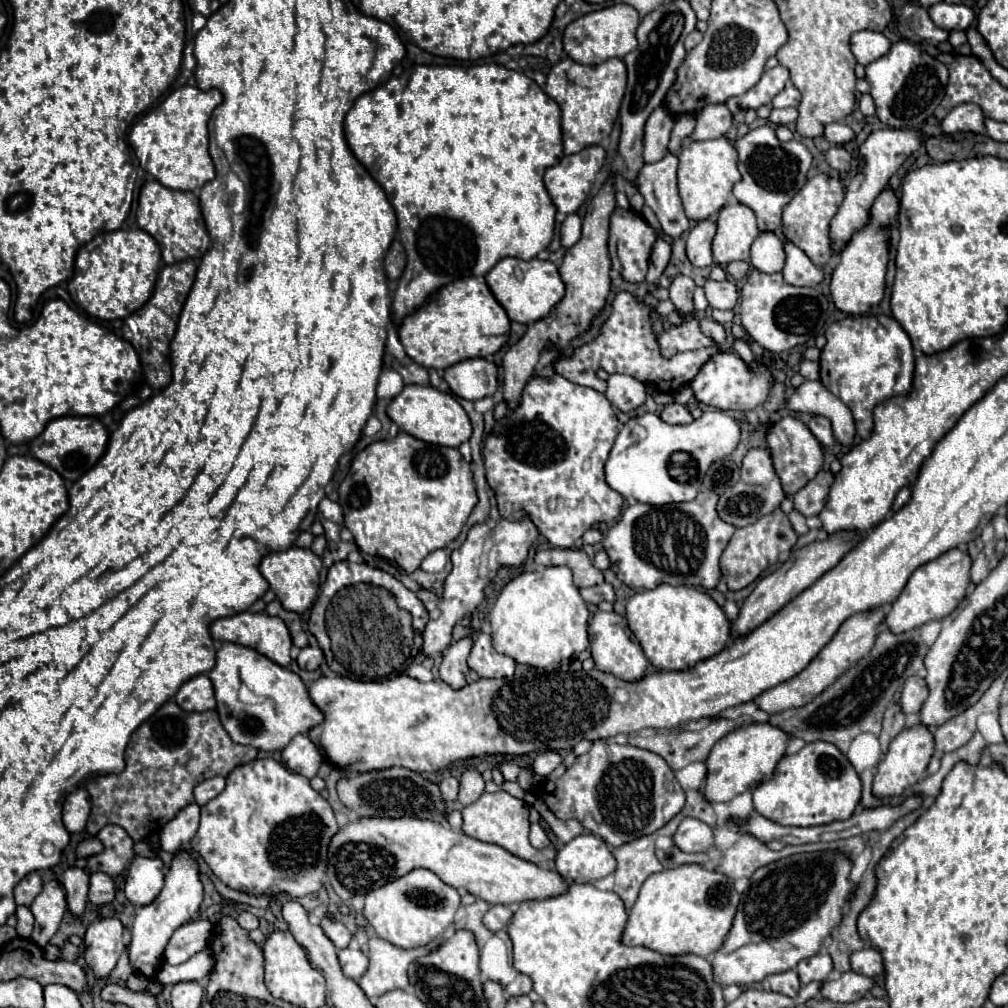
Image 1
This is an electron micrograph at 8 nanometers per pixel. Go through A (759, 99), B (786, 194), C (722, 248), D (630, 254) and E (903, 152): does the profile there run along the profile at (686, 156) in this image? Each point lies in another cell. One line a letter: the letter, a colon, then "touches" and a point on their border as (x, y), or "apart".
A: apart
B: touches (737, 167)
C: touches (722, 207)
D: apart
E: apart

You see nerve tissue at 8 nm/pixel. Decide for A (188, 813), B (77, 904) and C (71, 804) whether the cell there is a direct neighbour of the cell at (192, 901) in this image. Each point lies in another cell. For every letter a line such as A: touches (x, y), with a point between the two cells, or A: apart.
A: touches (180, 851)
B: apart
C: apart

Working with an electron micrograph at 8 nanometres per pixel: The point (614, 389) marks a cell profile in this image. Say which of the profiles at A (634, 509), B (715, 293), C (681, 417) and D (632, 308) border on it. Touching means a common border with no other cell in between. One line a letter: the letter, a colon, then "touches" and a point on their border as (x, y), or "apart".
A: apart
B: apart
C: apart
D: touches (630, 376)

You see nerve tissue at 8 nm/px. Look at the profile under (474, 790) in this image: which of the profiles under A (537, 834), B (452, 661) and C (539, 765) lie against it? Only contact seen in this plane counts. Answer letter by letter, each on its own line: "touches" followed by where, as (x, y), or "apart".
A: apart
B: apart
C: apart

